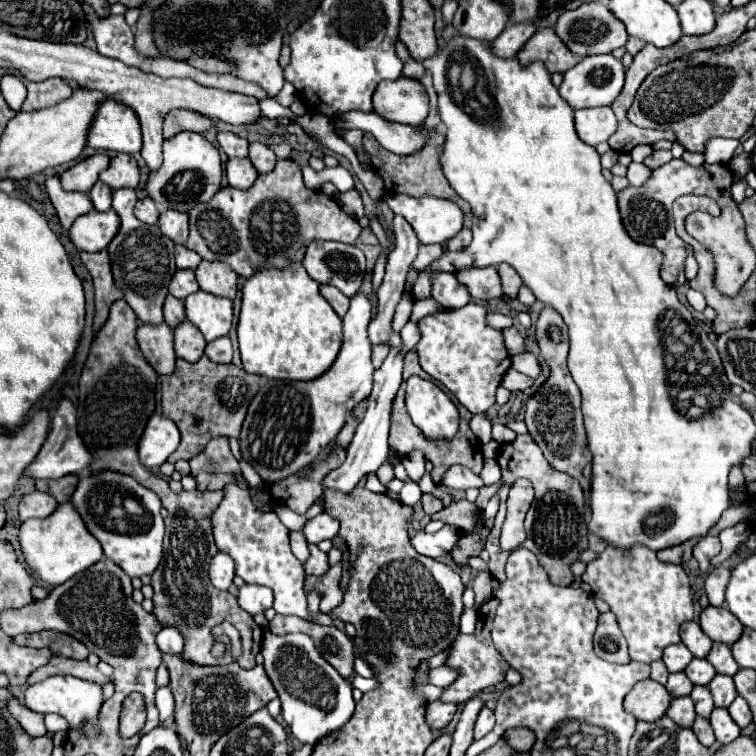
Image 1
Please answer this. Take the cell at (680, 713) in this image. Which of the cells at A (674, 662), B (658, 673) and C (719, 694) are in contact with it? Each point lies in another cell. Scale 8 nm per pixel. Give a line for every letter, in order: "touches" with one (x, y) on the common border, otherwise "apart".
A: apart
B: apart
C: apart

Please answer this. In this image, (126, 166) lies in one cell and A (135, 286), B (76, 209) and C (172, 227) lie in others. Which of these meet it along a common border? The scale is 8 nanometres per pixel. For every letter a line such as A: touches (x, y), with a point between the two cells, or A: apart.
A: touches (124, 187)
B: apart
C: apart

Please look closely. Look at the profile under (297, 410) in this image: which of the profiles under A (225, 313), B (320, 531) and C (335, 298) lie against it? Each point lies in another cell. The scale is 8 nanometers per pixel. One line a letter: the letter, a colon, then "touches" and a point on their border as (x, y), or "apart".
A: apart
B: apart
C: touches (348, 308)

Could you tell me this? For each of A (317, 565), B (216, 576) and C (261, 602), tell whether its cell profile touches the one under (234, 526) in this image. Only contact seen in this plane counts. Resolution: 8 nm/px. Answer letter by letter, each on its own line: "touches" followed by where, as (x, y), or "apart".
A: touches (304, 569)
B: touches (231, 559)
C: touches (264, 586)

